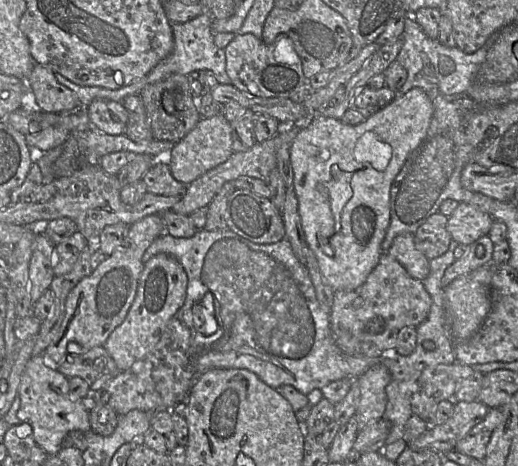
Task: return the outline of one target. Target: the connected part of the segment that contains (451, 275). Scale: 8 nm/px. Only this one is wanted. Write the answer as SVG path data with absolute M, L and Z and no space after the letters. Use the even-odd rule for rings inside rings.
M489 234L478 239L469 245L469 251L460 259L456 259L444 272L441 280L441 285L445 288L457 277L466 274L478 267L488 265L493 261L494 243L491 241ZM478 245L485 247L485 254L483 257L476 256L476 248Z

